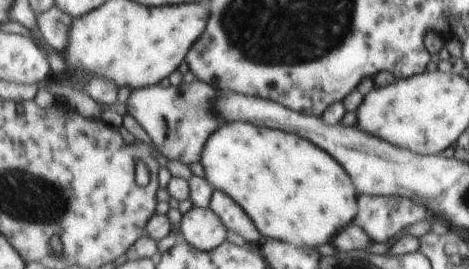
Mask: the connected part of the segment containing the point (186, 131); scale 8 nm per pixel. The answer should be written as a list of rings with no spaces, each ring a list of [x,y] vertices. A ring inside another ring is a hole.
[[[193,80],[189,84],[164,86],[154,85],[133,89],[126,101],[127,112],[144,127],[151,136],[154,149],[163,160],[174,160],[189,165],[200,160],[202,146],[212,132],[220,125],[220,120],[212,108],[216,96],[210,84]]]

